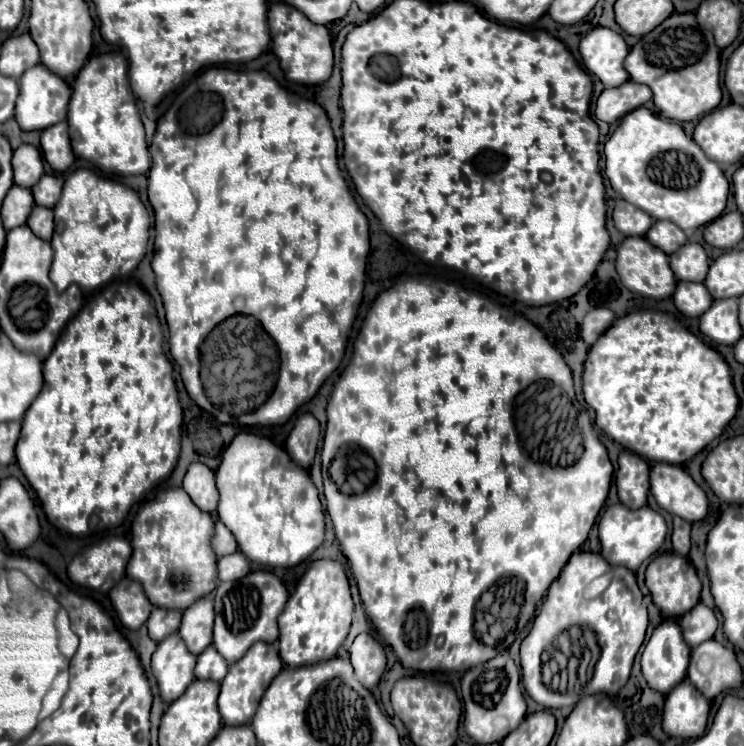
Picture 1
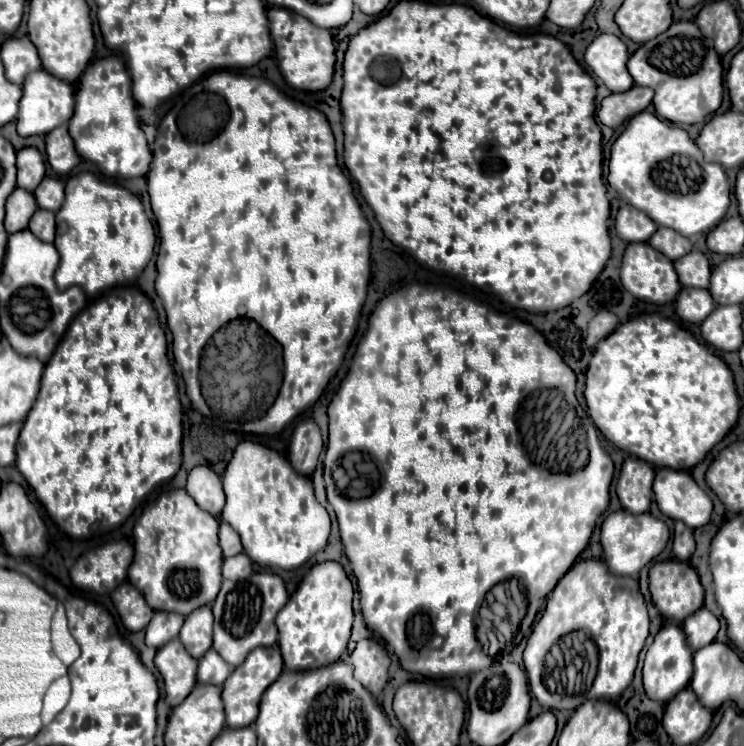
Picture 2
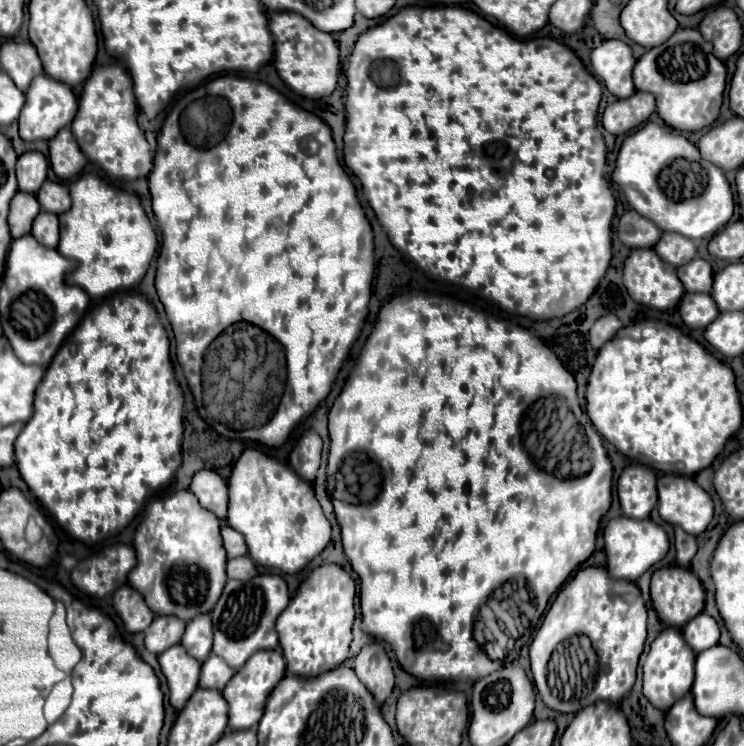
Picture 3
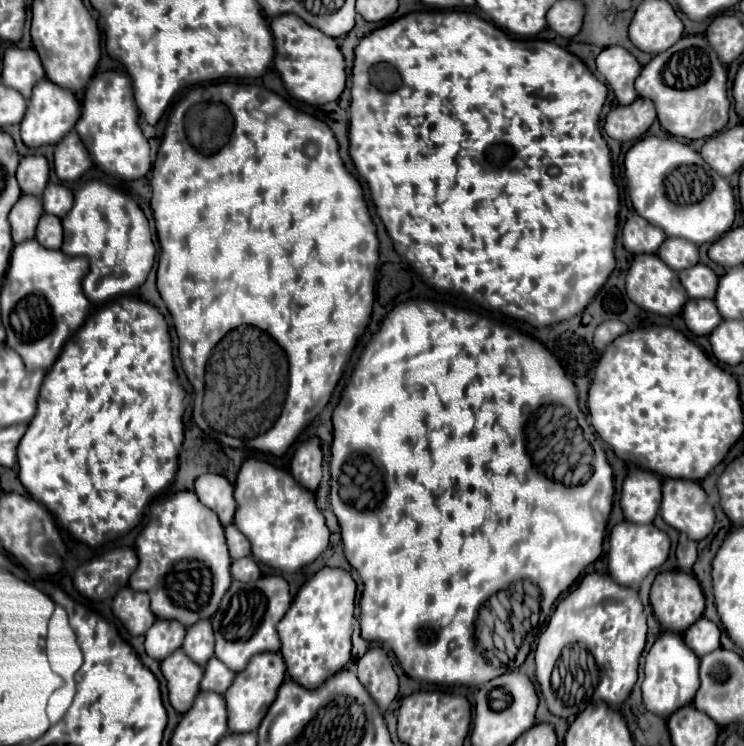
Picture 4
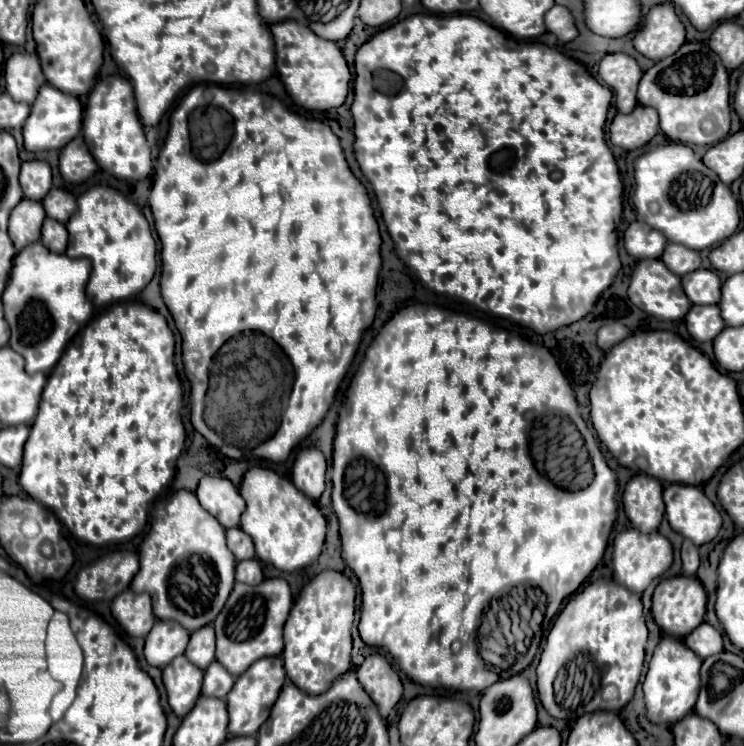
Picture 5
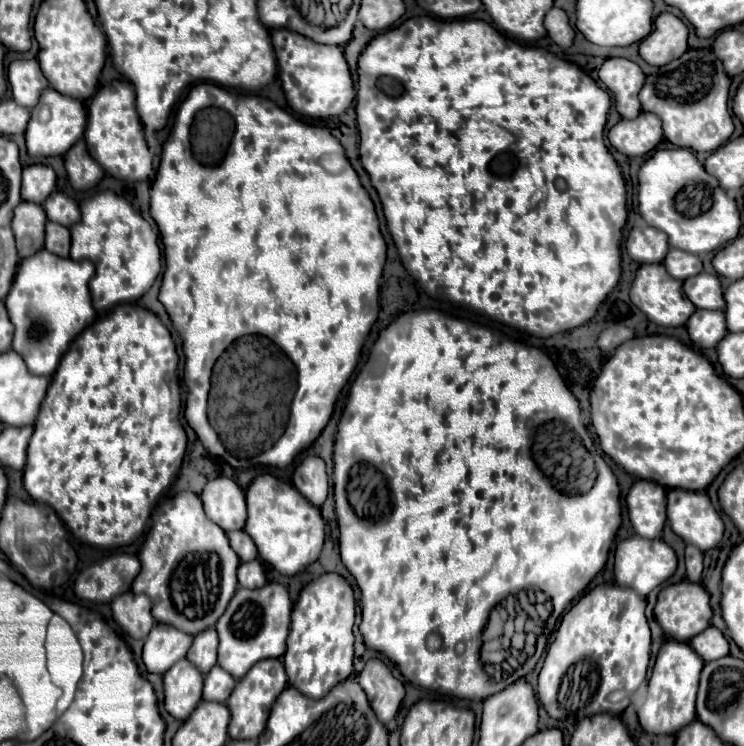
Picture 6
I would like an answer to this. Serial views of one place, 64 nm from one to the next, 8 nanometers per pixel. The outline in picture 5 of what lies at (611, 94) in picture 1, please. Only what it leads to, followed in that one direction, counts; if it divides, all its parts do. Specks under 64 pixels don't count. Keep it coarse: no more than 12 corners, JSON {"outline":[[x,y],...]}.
{"outline":[[658,112],[616,114],[610,142],[640,150],[660,132]]}

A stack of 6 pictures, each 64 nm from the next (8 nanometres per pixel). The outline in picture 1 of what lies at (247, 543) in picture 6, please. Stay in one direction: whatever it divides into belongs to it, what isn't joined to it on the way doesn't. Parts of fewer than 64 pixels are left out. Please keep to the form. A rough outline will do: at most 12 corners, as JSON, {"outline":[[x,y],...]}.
{"outline":[[216,522],[212,546],[218,556],[238,550],[234,534]]}

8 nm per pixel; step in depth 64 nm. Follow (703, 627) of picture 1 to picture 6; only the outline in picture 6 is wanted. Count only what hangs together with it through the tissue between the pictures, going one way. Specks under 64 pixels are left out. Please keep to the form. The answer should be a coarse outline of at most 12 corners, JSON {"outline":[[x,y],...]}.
{"outline":[[710,626],[690,640],[708,662],[728,656],[728,640]]}

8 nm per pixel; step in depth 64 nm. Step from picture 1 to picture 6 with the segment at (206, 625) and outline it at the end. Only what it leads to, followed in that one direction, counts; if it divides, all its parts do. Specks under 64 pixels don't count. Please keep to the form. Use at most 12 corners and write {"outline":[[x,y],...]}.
{"outline":[[208,628],[194,638],[186,658],[202,674],[216,664],[218,634]]}

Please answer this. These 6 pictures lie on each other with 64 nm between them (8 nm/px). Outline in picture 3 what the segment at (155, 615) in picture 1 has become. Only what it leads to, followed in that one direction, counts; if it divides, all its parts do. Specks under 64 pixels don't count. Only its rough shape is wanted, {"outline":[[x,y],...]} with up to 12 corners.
{"outline":[[156,616],[144,632],[148,652],[158,656],[178,644],[186,622]]}

